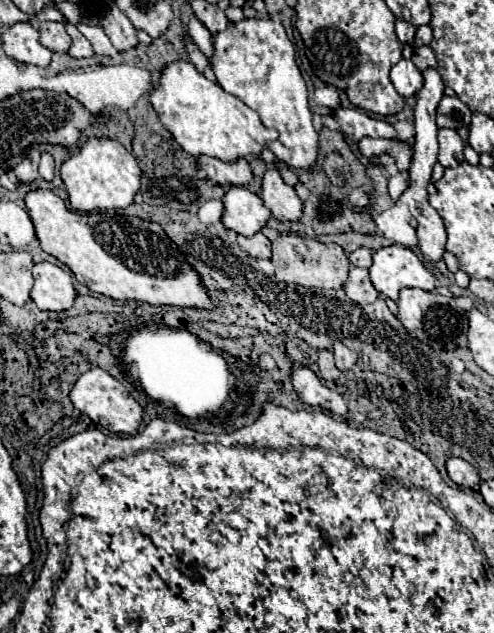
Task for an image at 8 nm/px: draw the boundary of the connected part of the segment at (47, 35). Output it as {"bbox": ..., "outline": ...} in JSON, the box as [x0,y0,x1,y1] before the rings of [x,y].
{"bbox":[39,22,71,52],"outline":[[[43,22],[39,34],[41,44],[53,52],[67,52],[71,46],[71,36],[67,34],[63,22]]]}

